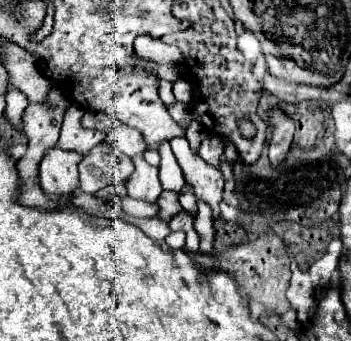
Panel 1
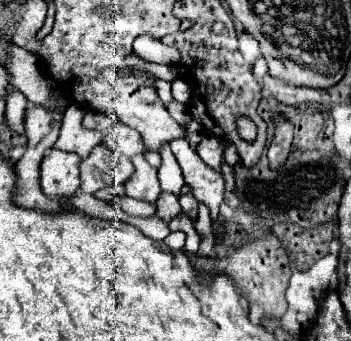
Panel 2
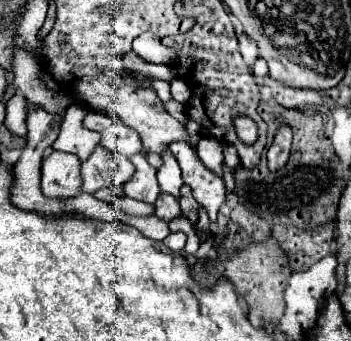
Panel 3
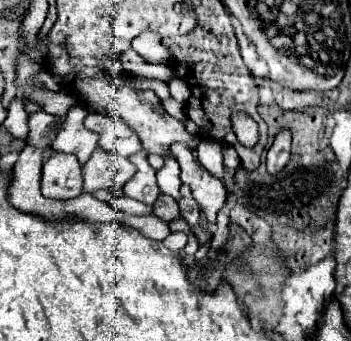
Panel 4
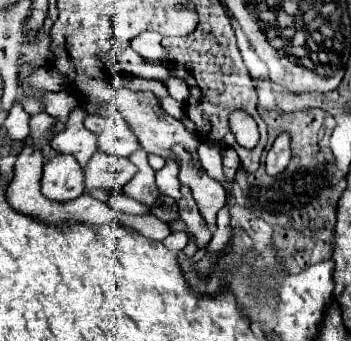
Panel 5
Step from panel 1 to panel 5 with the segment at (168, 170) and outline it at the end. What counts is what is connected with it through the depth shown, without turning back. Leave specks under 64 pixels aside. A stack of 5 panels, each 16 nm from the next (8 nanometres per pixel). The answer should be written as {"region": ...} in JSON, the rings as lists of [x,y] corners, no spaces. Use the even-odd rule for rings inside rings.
{"region":[[[168,160],[166,166],[156,172],[156,186],[158,186],[160,194],[180,200],[182,192],[180,192],[180,184],[178,184],[178,164]]]}

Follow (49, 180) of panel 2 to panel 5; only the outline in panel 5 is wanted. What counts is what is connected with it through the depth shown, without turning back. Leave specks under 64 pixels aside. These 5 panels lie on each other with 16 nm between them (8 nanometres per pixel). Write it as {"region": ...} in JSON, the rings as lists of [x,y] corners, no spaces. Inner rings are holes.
{"region":[[[58,154],[44,164],[42,194],[56,202],[68,202],[84,192],[84,174],[70,154]]]}

